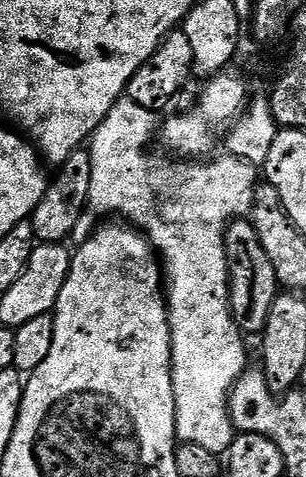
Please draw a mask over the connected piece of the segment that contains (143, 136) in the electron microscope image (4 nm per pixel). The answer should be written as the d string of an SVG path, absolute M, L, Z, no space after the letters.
M125 97L119 99L108 117L104 117L88 143L92 157L92 181L86 211L80 221L76 221L72 239L75 244L82 244L90 238L100 221L107 217L121 217L127 224L144 232L160 260L164 272L166 308L170 310L170 372L176 401L174 430L183 443L225 453L229 451L236 434L235 425L230 420L230 391L234 388L234 382L248 369L247 340L230 316L230 260L226 257L226 228L234 220L249 216L254 208L260 186L260 171L257 166L229 153L222 153L219 159L210 157L205 161L157 159L150 155L149 147L153 139L155 142L159 127L160 119L155 112Z

